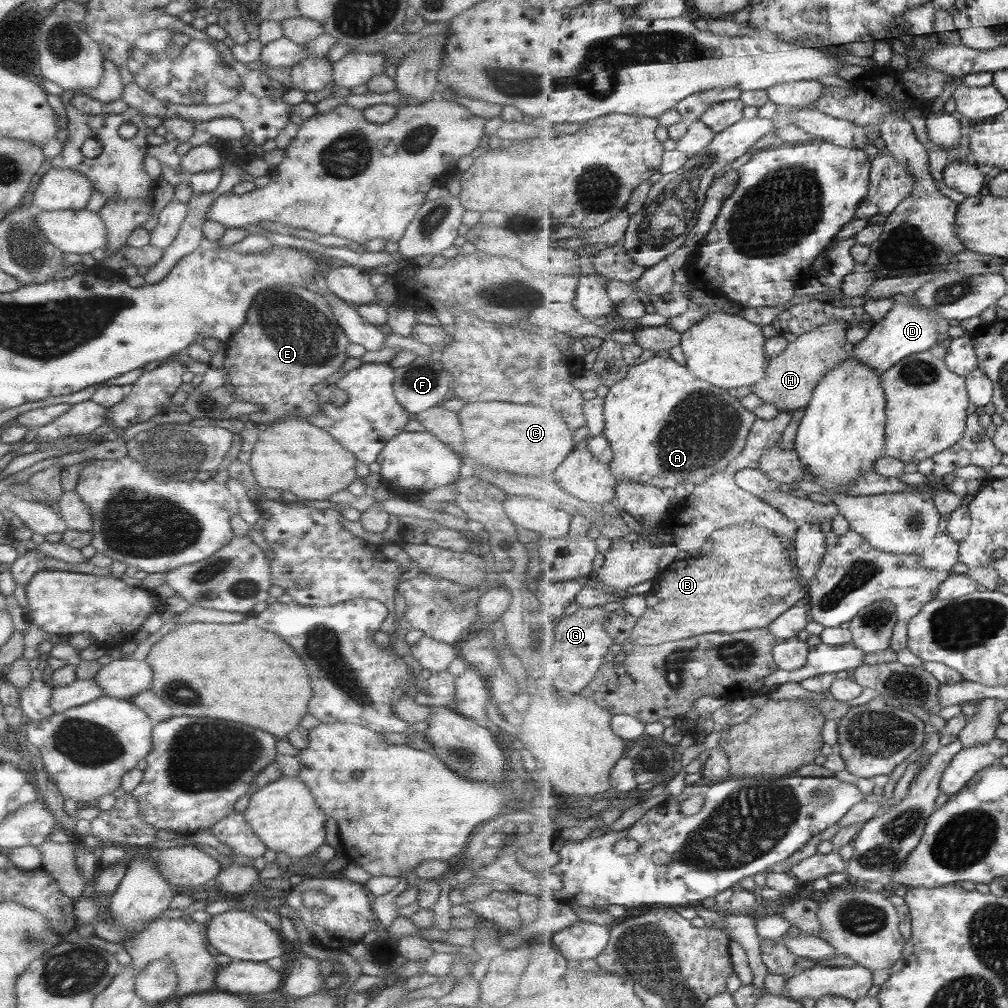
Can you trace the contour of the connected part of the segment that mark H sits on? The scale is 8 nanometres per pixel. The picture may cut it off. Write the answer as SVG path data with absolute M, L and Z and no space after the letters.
M834 320L811 332L799 336L777 358L771 359L765 378L752 386L752 391L764 402L774 405L778 411L796 411L805 408L813 398L821 379L845 363L851 351L847 342L846 320Z

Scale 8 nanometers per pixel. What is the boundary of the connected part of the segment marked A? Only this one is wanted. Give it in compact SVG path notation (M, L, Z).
M649 355L639 362L636 366L630 368L628 375L609 388L609 392L604 397L604 413L606 425L604 435L609 439L613 449L613 460L608 464L611 467L612 473L618 480L632 480L641 484L653 484L666 491L672 491L679 484L691 488L695 484L703 484L710 476L723 472L733 462L741 451L745 448L750 435L751 429L758 419L757 414L751 410L747 410L738 398L735 398L727 389L715 386L706 380L701 380L687 366L677 364L671 358L661 358L661 356Z

